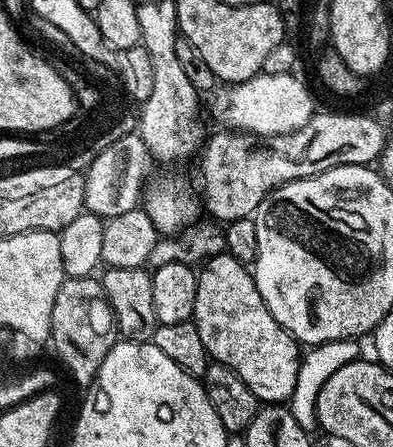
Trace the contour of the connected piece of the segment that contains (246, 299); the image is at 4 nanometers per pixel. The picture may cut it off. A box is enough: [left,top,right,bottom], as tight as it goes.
[192,254,302,405]

